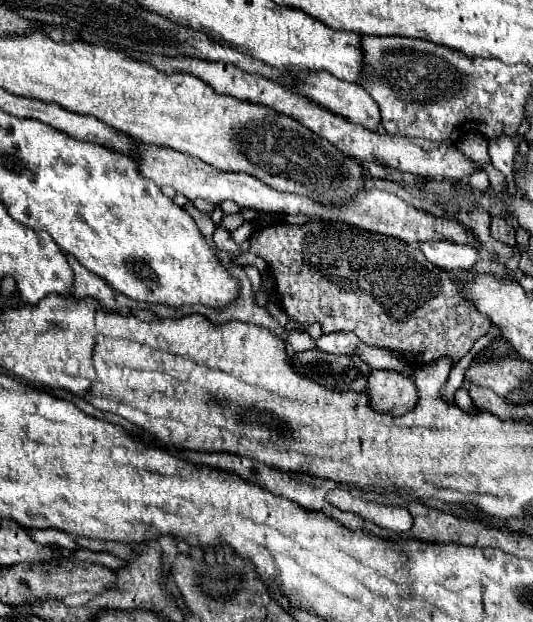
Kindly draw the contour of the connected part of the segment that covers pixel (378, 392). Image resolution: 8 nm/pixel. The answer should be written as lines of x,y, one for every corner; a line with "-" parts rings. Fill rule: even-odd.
372,370
368,392
372,406
394,416
406,414
418,404
418,390
414,378
398,370

